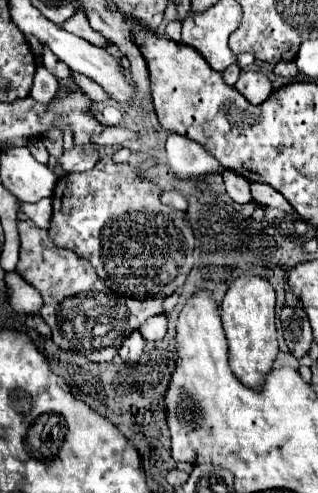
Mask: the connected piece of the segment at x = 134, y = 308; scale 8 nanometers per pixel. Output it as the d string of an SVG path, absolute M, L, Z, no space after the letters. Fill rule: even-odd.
M19 222L21 236L21 252L17 272L37 288L43 296L43 308L39 310L41 318L51 328L53 342L63 350L73 350L85 354L93 362L111 360L121 342L139 328L149 316L161 314L163 300L135 300L113 294L97 276L93 266L73 254L71 250L53 248L47 236L47 230L41 230L29 222Z

